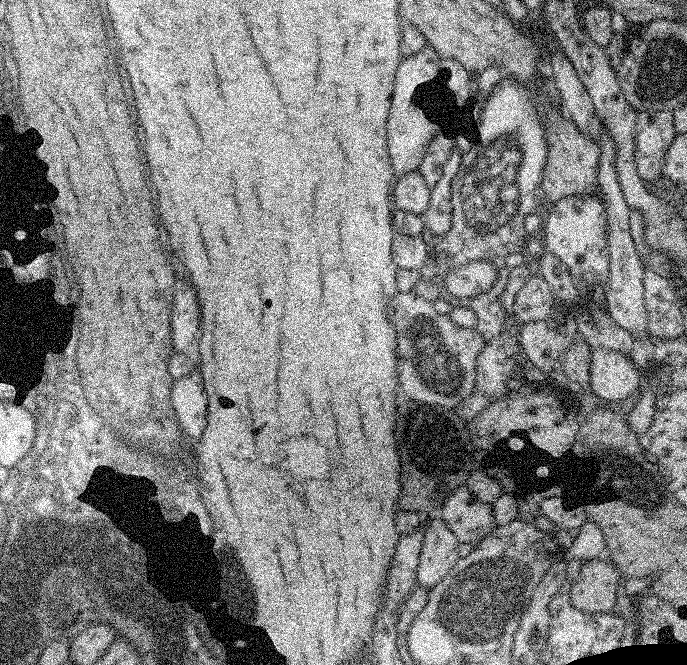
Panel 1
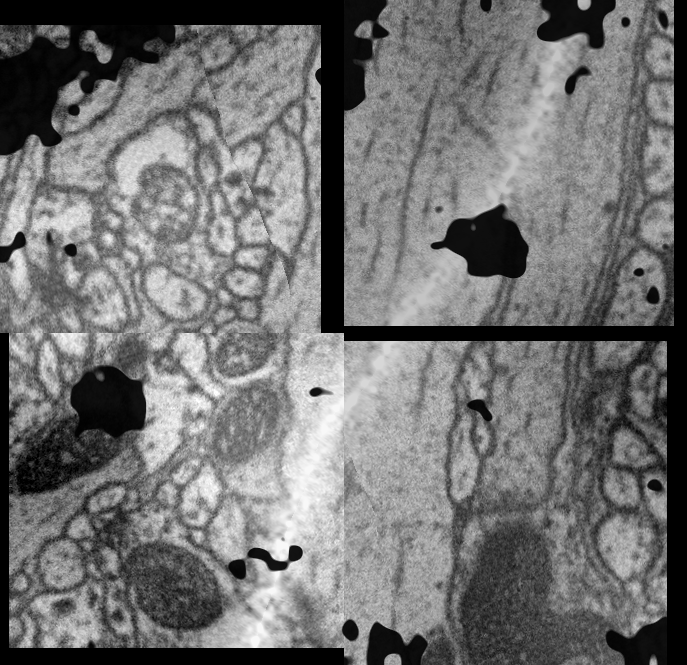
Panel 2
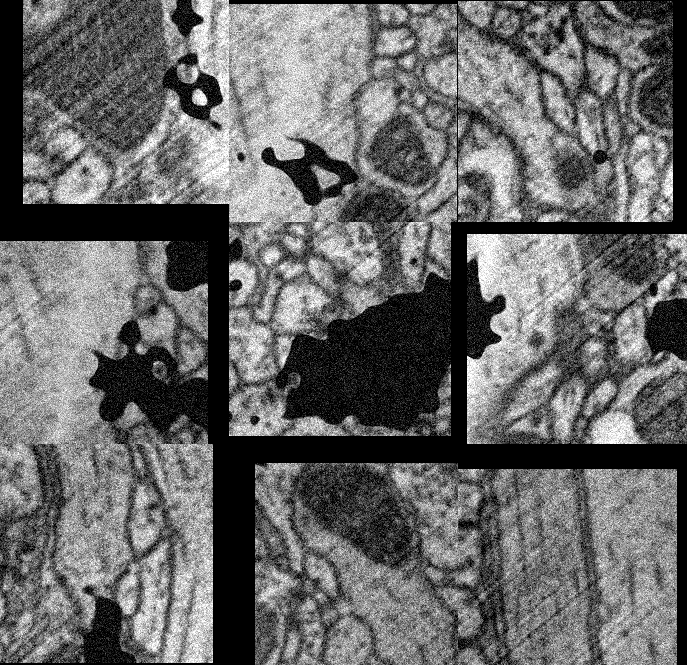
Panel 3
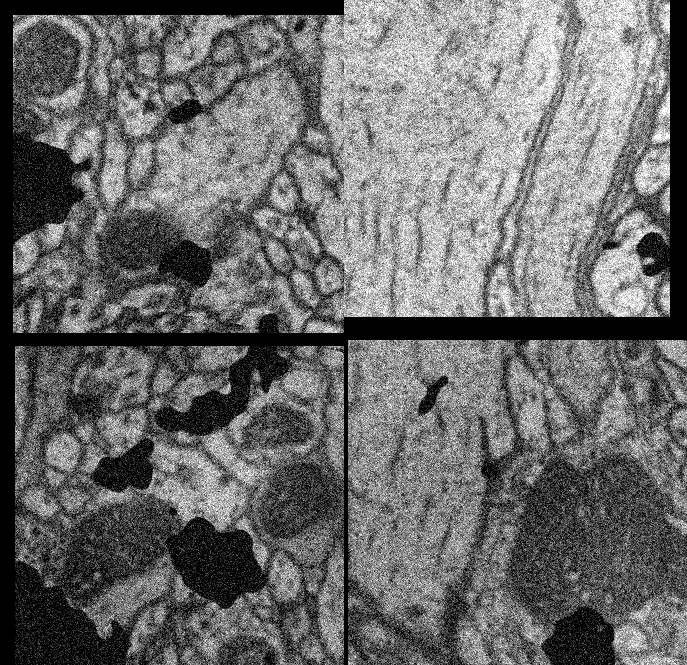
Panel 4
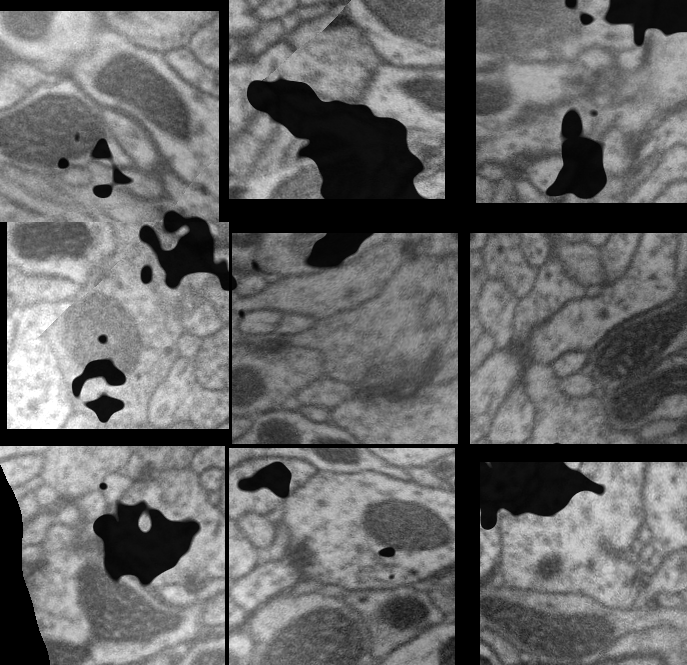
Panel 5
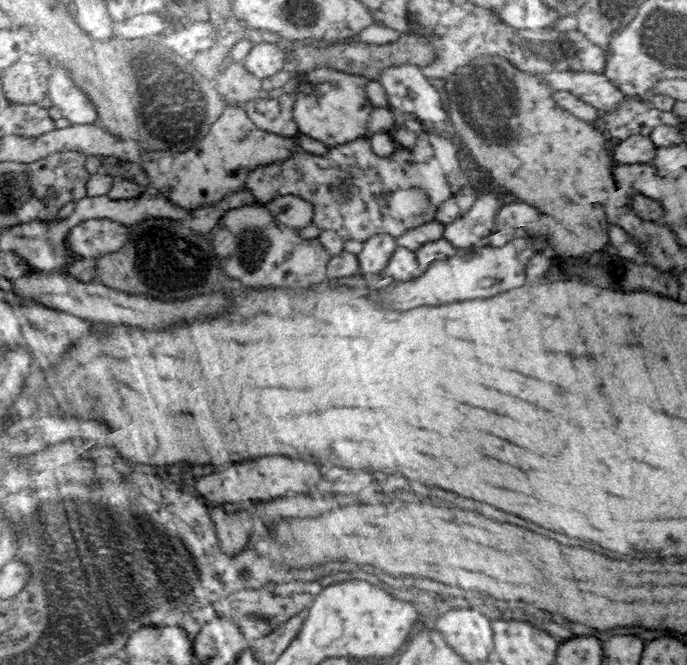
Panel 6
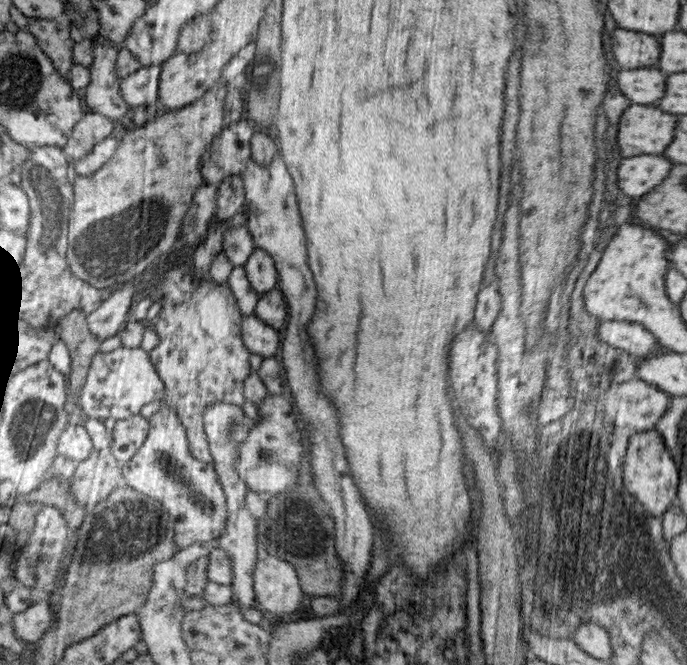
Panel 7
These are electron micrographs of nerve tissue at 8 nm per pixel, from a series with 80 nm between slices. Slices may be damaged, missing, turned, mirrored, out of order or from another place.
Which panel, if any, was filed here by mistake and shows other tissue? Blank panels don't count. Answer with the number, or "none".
5

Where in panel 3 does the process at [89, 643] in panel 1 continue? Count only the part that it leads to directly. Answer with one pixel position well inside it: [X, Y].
[67, 147]

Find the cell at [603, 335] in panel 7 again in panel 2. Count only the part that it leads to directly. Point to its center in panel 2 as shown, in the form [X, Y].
[625, 449]

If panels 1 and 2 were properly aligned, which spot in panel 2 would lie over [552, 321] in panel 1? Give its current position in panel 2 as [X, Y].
[93, 322]

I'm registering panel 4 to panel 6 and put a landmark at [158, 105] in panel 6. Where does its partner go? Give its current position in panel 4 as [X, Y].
[130, 548]

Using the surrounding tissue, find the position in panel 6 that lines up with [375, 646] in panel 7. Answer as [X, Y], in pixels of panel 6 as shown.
[50, 320]

